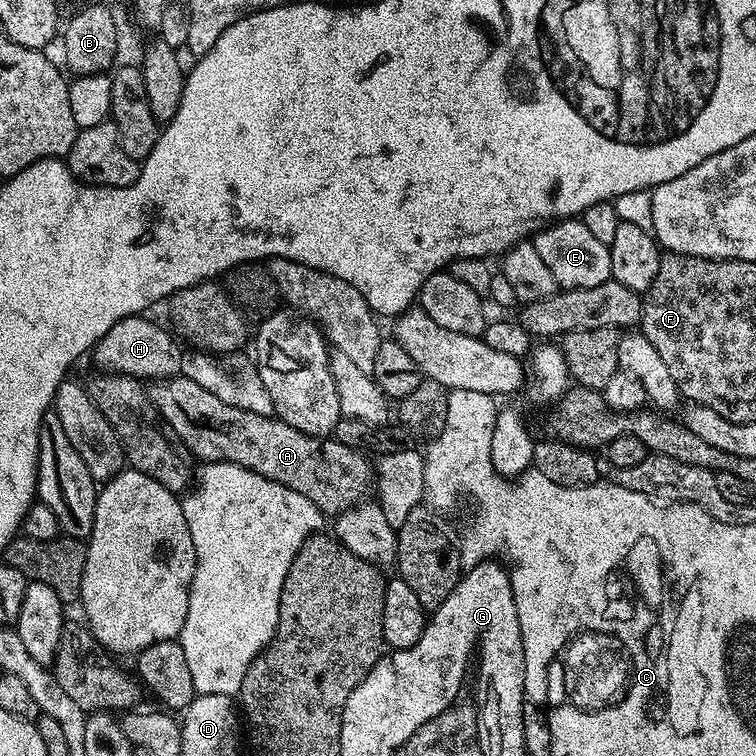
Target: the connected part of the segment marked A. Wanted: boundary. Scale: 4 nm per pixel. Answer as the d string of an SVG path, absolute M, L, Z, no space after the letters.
M187 374L172 376L169 380L157 380L147 385L146 391L150 402L158 410L158 414L164 419L169 426L174 430L174 434L182 443L184 443L188 451L192 453L193 457L200 462L215 462L218 460L225 460L231 464L242 466L246 470L254 470L258 474L262 474L262 478L270 478L274 482L278 482L282 486L286 486L290 490L298 490L298 494L302 494L302 498L310 498L310 502L314 502L314 506L318 506L318 510L325 514L339 514L346 511L347 508L353 508L356 504L361 503L365 499L364 496L369 495L370 489L374 484L374 464L370 459L367 460L363 456L361 449L351 448L350 445L343 445L342 442L333 438L321 438L319 436L307 436L298 430L294 430L294 426L290 426L285 420L277 418L275 415L269 414L263 416L257 412L251 412L245 408L240 408L236 404L227 404L222 402L222 398L218 398L218 394L210 394L210 390L206 390L200 385L199 379L193 378L192 380Z

